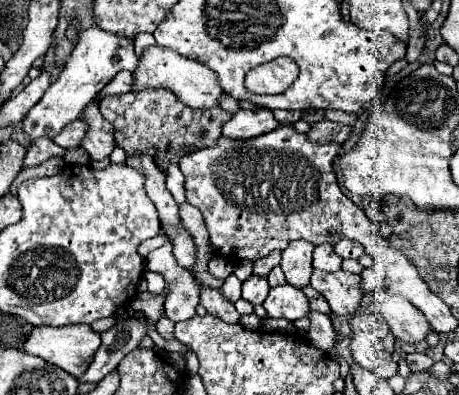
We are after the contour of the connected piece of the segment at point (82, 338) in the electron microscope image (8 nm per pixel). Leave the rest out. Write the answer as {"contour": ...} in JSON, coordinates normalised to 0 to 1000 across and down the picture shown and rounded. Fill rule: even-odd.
{"contour":[[[163,820],[163,825],[137,825],[137,830],[111,830],[111,825],[72,830],[68,851],[54,861],[46,886],[54,886],[59,896],[72,896],[72,901],[85,901],[85,906],[102,911],[107,922],[120,922],[120,927],[137,932],[142,942],[150,942],[155,952],[172,957],[185,942],[185,932],[194,927],[194,916],[203,911],[203,896],[211,891],[216,876],[220,876],[220,861],[198,835],[198,825]]]}

